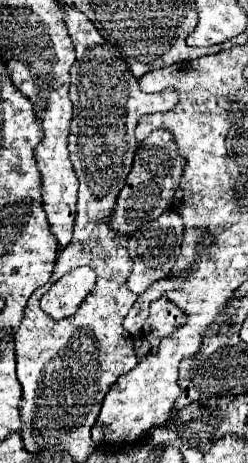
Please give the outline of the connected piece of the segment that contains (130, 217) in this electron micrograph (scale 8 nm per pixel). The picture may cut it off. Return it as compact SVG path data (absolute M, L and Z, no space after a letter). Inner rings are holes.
M155 130L147 140L143 140L137 148L133 168L127 176L125 186L121 188L113 214L109 218L111 230L117 234L135 234L143 224L155 220L159 214L163 214L169 204L173 202L173 194L179 186L181 174L185 168L185 158L177 152L177 146L173 142L173 134L169 130Z

